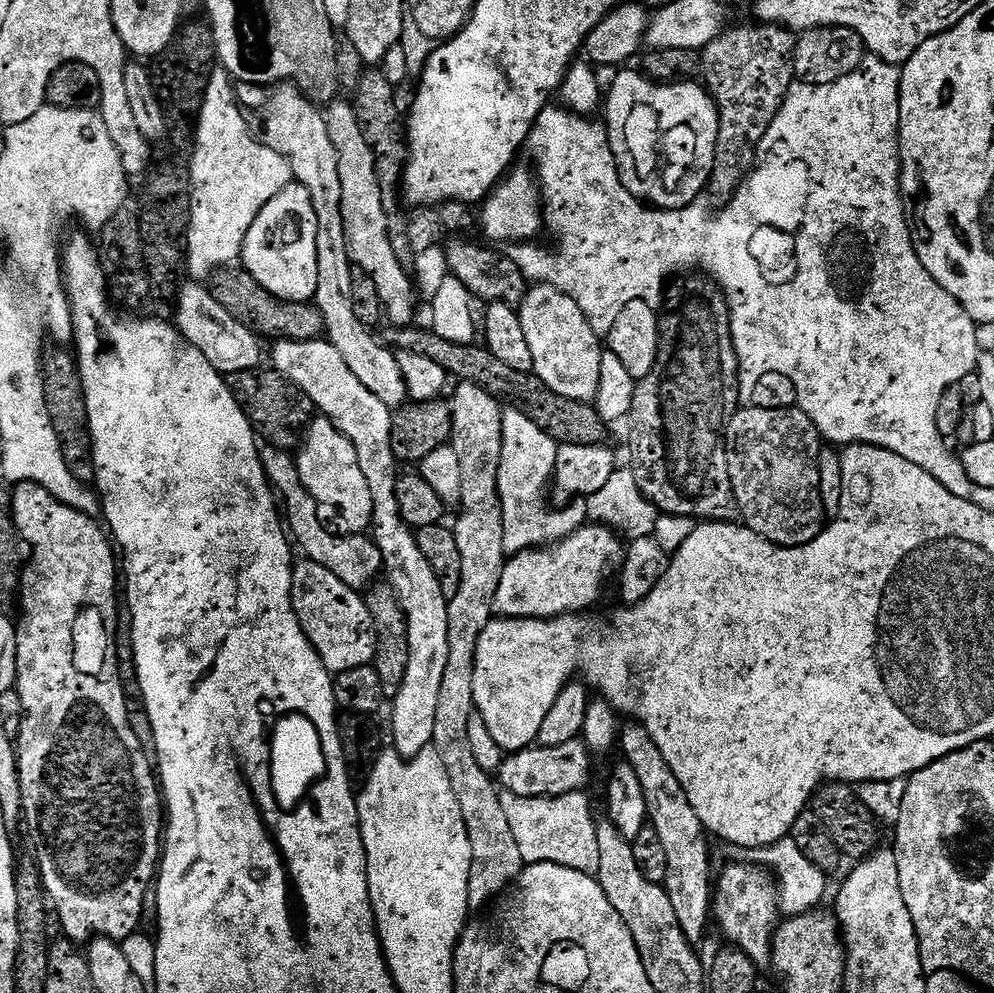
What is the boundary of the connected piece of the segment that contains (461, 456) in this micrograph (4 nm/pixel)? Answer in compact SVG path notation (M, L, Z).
M461 383L459 387L450 397L450 445L458 456L458 471L461 475L458 505L460 517L454 523L460 559L460 581L448 602L448 657L446 674L442 674L442 690L438 690L438 714L434 721L431 747L435 748L438 758L442 758L442 766L446 766L446 774L454 790L454 808L462 814L462 822L470 838L468 907L476 910L491 892L499 893L505 885L515 880L526 865L522 854L518 854L518 842L514 842L514 834L510 834L510 822L506 822L506 814L500 805L497 785L493 777L484 772L474 760L467 736L467 723L474 709L472 675L478 638L493 615L492 599L498 590L499 578L506 561L502 546L502 510L498 492L503 417L501 403L486 389L466 383Z

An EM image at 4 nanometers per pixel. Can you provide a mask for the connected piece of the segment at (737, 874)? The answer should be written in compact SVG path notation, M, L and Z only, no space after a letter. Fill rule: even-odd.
M732 864L720 872L720 877L714 880L714 895L711 897L711 915L720 923L724 936L729 945L740 949L755 962L760 962L770 952L772 937L778 927L778 894L772 880L760 868L751 868L748 864Z

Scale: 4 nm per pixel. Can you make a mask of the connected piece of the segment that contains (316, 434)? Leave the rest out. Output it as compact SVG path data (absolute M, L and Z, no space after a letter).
M316 418L302 444L303 440L299 445L300 456L295 457L295 463L303 488L321 509L333 508L340 515L341 522L349 528L349 533L367 533L372 528L372 495L358 464L354 446L327 418Z

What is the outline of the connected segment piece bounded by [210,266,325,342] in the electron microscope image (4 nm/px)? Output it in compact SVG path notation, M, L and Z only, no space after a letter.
M225 266L217 268L210 277L212 296L242 326L246 326L257 338L268 342L281 340L318 340L325 335L323 319L319 310L311 303L295 304L292 300L279 300L260 287L243 267Z

